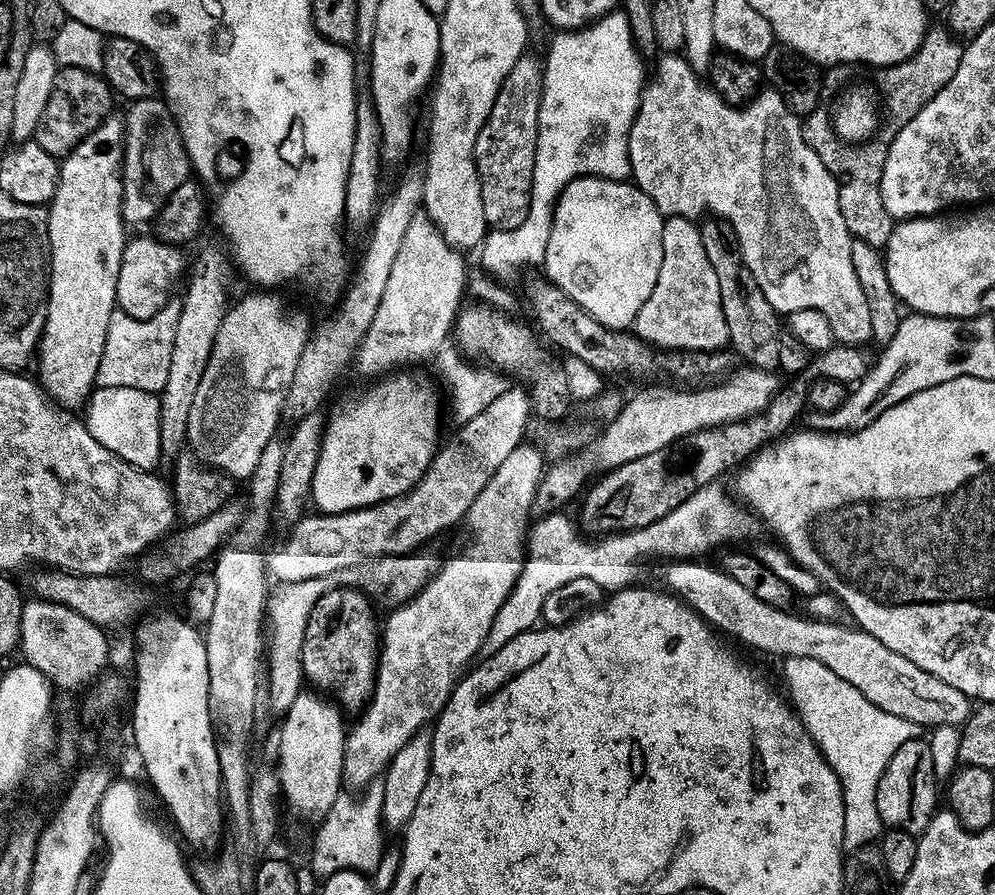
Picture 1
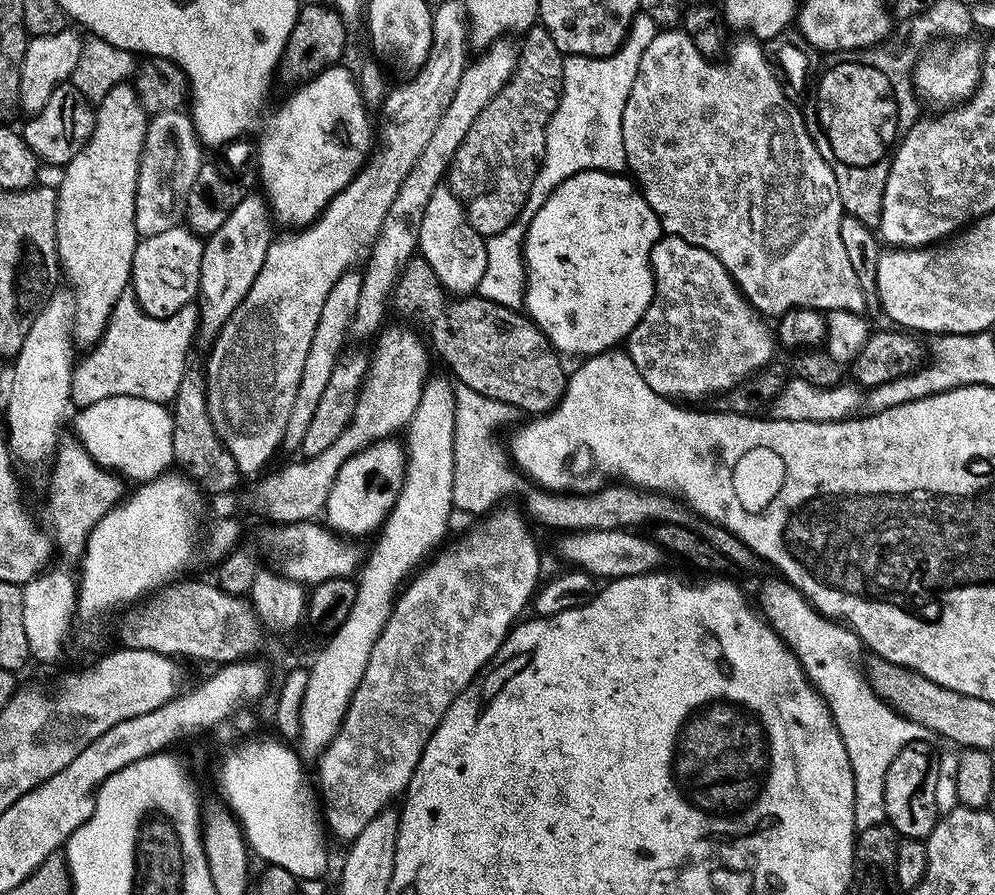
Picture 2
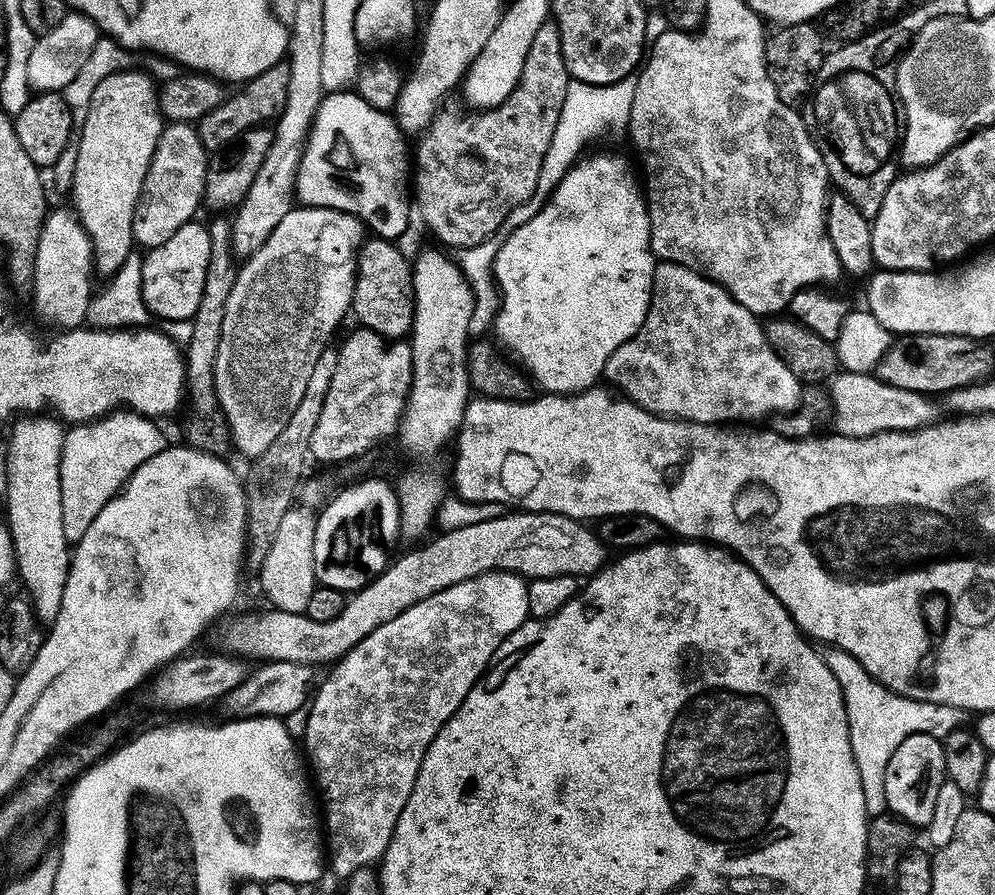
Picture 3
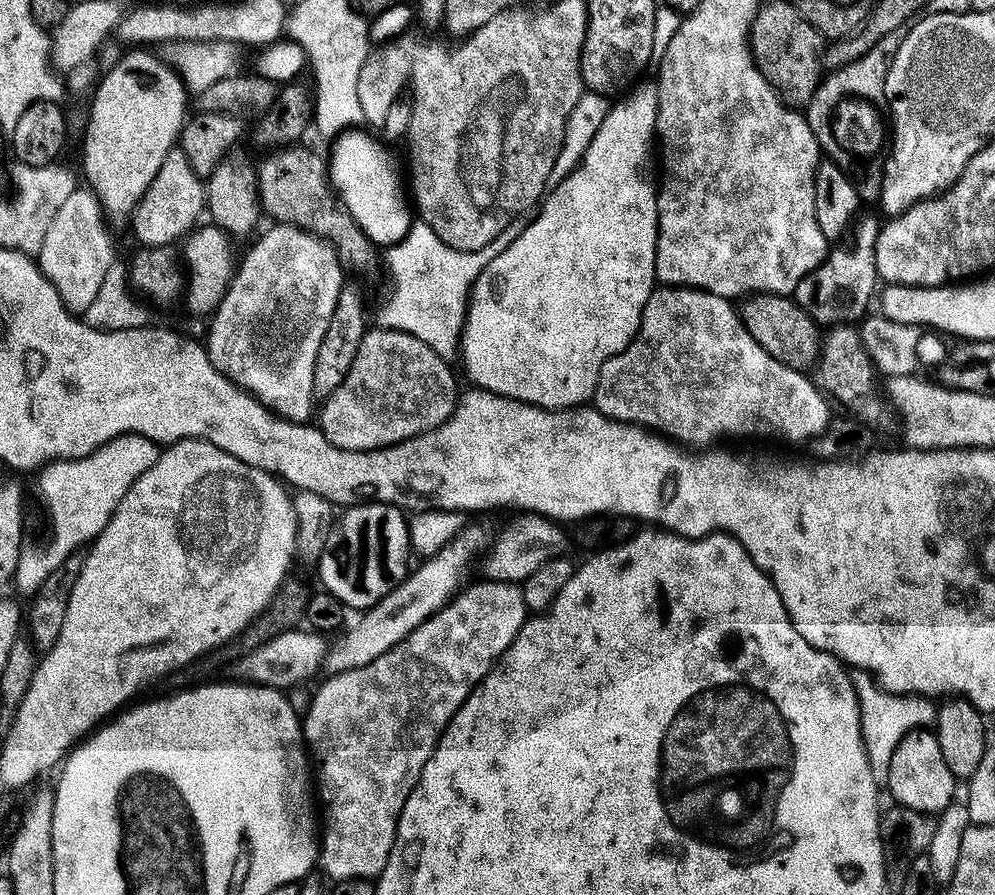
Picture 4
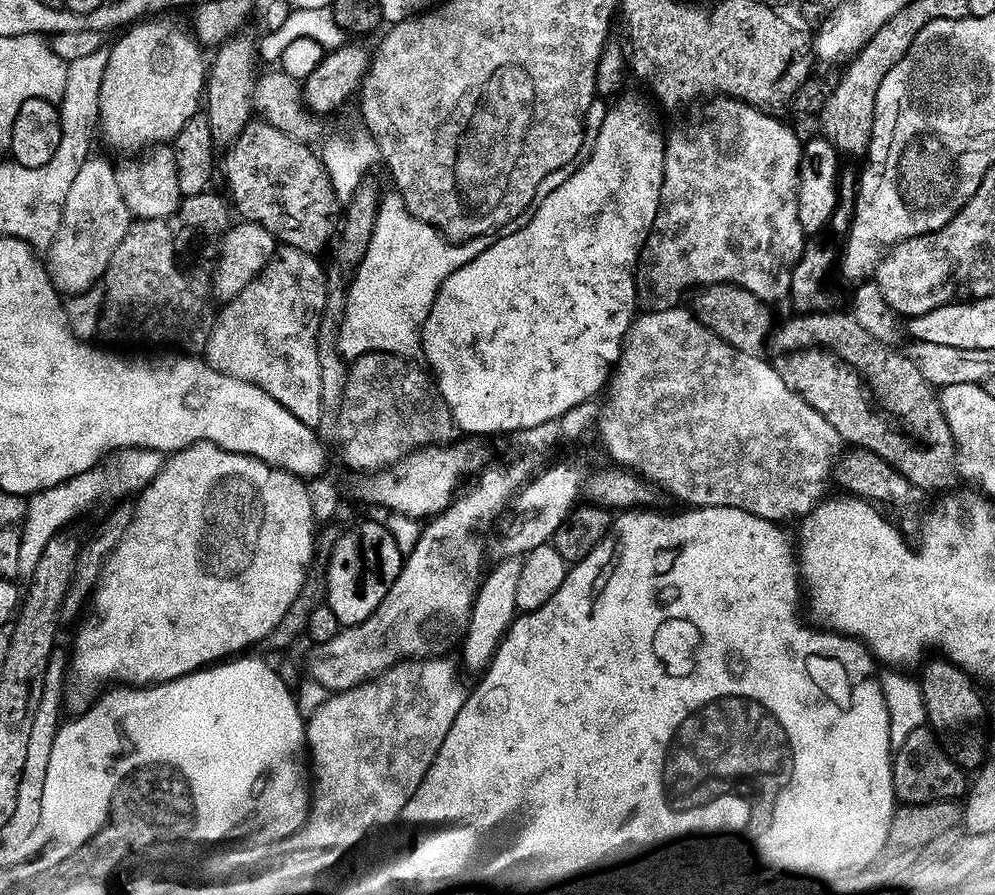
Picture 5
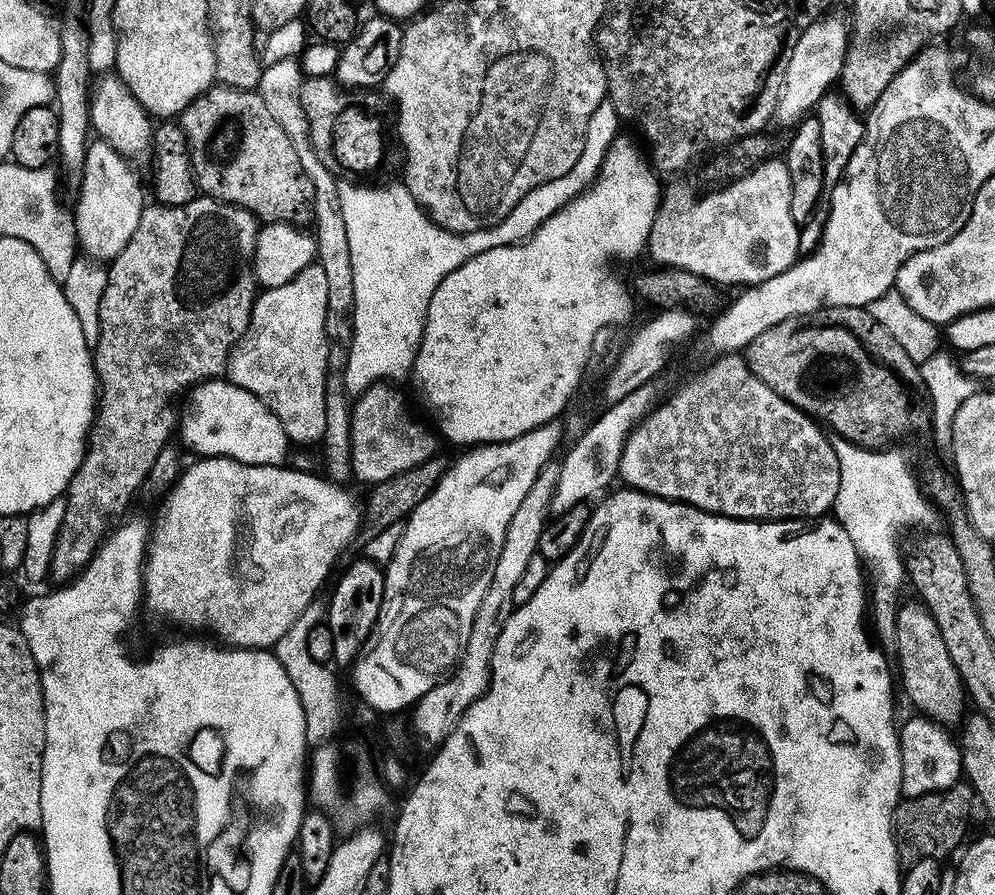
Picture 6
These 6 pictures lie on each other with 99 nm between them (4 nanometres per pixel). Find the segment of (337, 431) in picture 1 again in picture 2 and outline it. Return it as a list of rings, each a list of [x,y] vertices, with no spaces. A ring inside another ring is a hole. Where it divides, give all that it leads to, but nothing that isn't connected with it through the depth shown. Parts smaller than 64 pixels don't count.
[[[396,438],[379,440],[366,448],[356,452],[347,462],[338,470],[337,476],[333,480],[332,489],[329,492],[328,501],[325,503],[322,511],[323,519],[327,527],[332,532],[343,534],[345,537],[364,536],[367,532],[375,533],[388,519],[388,513],[391,512],[394,502],[398,498],[400,488],[404,485],[404,466],[406,463],[406,452]]]

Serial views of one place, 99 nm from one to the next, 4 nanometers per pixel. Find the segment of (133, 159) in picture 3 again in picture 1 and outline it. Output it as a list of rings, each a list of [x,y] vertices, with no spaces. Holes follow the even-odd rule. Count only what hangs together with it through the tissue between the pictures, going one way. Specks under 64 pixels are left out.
[[[109,114],[74,151],[60,160],[58,190],[48,208],[48,309],[38,345],[38,380],[43,391],[65,410],[83,409],[91,396],[103,347],[106,346],[110,314],[118,308],[118,270],[122,266],[122,250],[126,243],[126,225],[120,217],[123,166],[124,121],[119,115]]]

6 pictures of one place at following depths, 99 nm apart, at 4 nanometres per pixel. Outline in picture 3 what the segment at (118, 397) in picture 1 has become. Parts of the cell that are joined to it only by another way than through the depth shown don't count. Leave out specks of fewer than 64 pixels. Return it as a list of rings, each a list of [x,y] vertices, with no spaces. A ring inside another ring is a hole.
[[[117,409],[107,416],[93,421],[73,425],[65,431],[63,452],[60,455],[59,485],[62,486],[63,530],[69,543],[75,544],[86,534],[91,522],[98,516],[106,502],[113,499],[123,488],[125,481],[134,470],[168,446],[163,432],[155,419],[133,412],[129,409]]]

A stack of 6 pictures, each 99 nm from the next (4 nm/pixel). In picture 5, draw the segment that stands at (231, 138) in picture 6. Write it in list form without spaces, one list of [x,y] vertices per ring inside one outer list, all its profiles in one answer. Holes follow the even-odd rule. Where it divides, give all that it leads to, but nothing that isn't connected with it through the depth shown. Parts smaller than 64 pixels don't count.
[[[256,118],[249,123],[244,130],[241,132],[241,136],[238,137],[232,144],[227,145],[226,151],[228,152],[224,156],[224,180],[228,183],[227,195],[230,197],[232,195],[231,203],[234,205],[236,203],[236,208],[241,212],[243,219],[245,221],[251,222],[253,224],[261,224],[263,228],[270,235],[276,237],[277,241],[281,245],[297,248],[303,252],[310,252],[313,254],[320,254],[320,251],[327,246],[328,243],[335,241],[338,236],[338,217],[342,212],[342,204],[336,201],[336,196],[338,196],[337,189],[332,187],[332,180],[327,174],[327,170],[324,168],[324,164],[321,157],[315,152],[312,153],[313,149],[307,144],[298,142],[294,137],[286,135],[282,130],[278,130],[274,126],[270,126],[265,120]]]

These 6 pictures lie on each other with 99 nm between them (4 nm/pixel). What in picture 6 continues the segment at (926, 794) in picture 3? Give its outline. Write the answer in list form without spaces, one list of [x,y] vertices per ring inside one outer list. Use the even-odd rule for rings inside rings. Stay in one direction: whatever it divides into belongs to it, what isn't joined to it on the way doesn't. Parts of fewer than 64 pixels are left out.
[[[912,714],[908,721],[899,725],[900,753],[902,754],[902,786],[901,793],[905,797],[921,796],[938,790],[946,790],[950,786],[961,783],[964,767],[960,761],[960,746],[947,727],[943,724],[935,724],[923,714]]]

